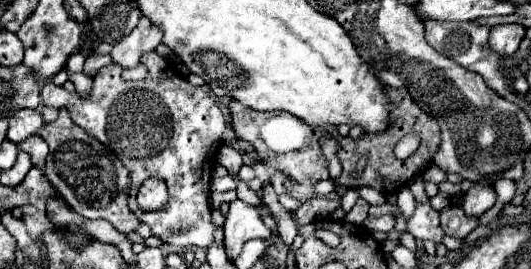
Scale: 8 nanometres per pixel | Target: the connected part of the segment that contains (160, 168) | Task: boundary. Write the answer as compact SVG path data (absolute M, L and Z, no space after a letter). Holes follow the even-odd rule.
M149 52L141 62L149 70L145 80L125 82L119 76L119 66L109 64L93 78L93 92L87 98L47 82L41 90L41 100L45 106L69 108L77 126L109 146L109 150L121 158L131 176L129 208L141 222L149 224L153 236L179 248L209 248L213 244L213 234L219 228L211 222L209 184L215 156L221 146L221 134L227 128L223 112L205 86L193 86L176 71L171 71L167 60L159 54ZM151 176L163 178L169 188L167 210L155 214L143 212L135 202L137 186Z

